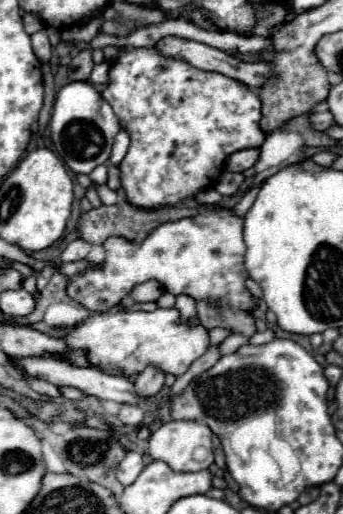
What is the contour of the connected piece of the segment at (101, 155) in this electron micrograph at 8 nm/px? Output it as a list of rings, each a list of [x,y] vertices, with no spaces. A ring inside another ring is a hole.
[[[87,81],[67,83],[55,99],[53,115],[49,121],[51,139],[59,157],[75,173],[91,173],[97,165],[107,163],[111,155],[113,139],[119,131],[119,119],[111,111],[109,103],[97,93],[97,89]]]

